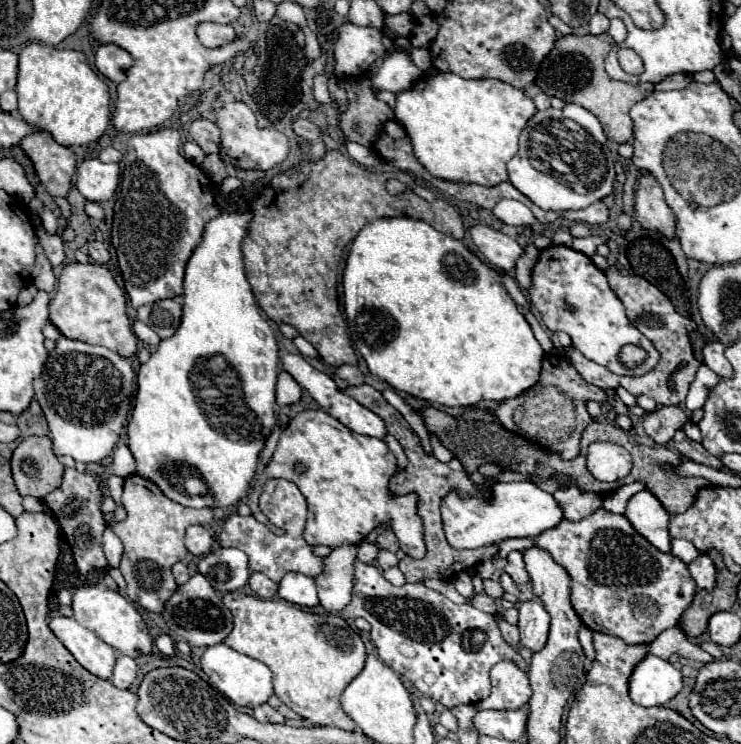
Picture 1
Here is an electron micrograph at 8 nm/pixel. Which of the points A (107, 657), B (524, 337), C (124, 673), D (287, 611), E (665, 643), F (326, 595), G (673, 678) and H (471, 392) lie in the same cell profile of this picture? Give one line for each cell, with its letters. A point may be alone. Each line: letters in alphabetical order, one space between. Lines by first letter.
A
B H
C
D
E
F
G

